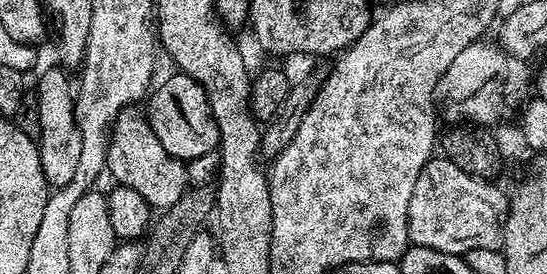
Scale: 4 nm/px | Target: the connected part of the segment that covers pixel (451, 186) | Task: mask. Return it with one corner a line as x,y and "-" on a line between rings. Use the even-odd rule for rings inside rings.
430,158
408,205
410,243
415,247
440,249
440,253
463,257
468,253
468,249
498,247
504,215
501,210
498,212
494,195
486,187
489,186
464,173
464,169
460,169
451,159

